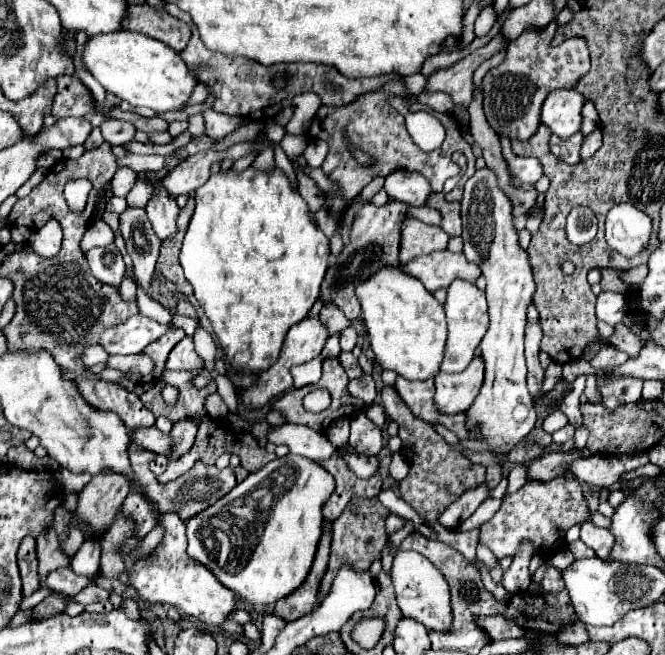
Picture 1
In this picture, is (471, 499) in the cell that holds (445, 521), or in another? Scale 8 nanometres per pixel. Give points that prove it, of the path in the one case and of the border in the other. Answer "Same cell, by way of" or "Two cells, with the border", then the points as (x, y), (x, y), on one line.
Same cell, by way of (459, 507)

